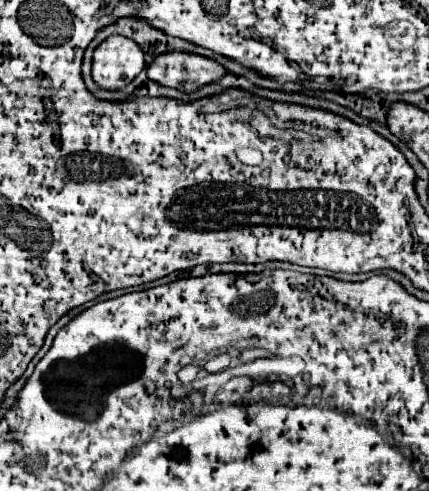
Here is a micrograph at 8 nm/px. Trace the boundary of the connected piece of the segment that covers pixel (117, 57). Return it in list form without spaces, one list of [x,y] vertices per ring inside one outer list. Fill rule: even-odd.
[[[109,36],[93,54],[93,78],[101,88],[123,88],[145,70],[145,52],[125,36]]]

